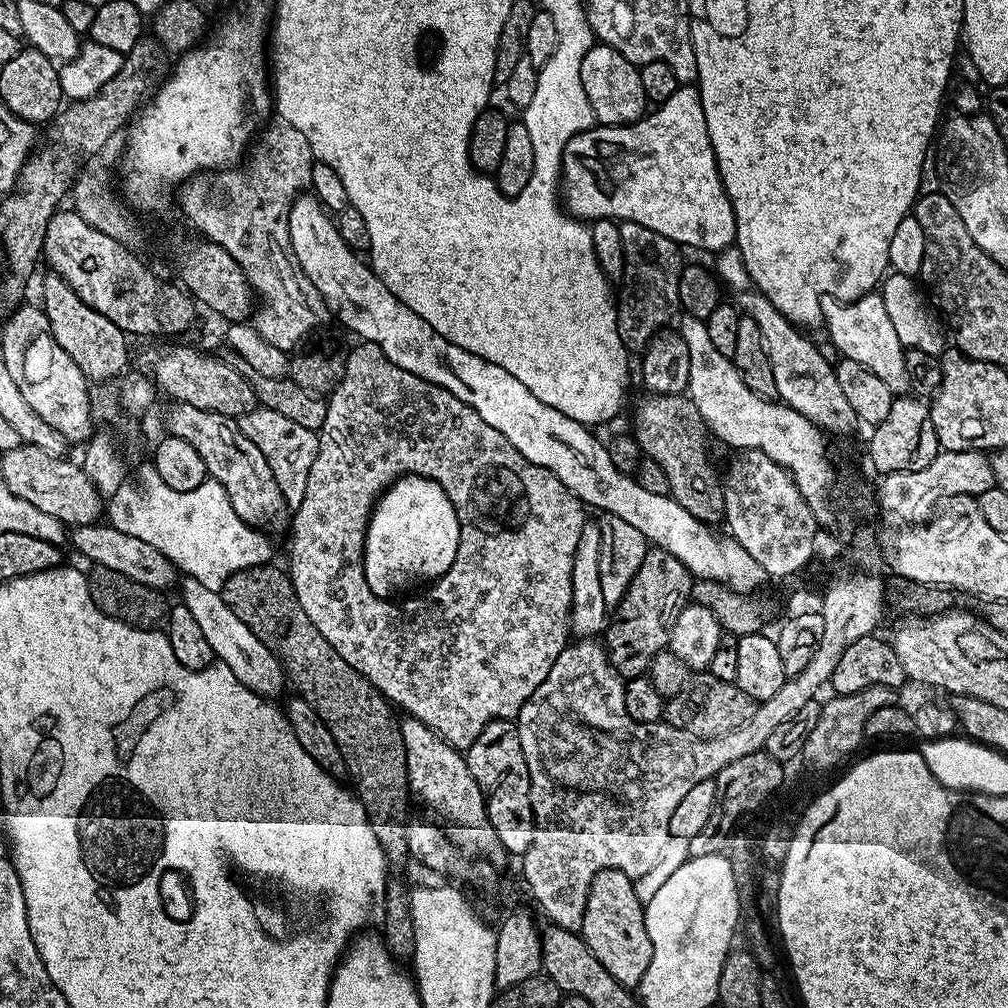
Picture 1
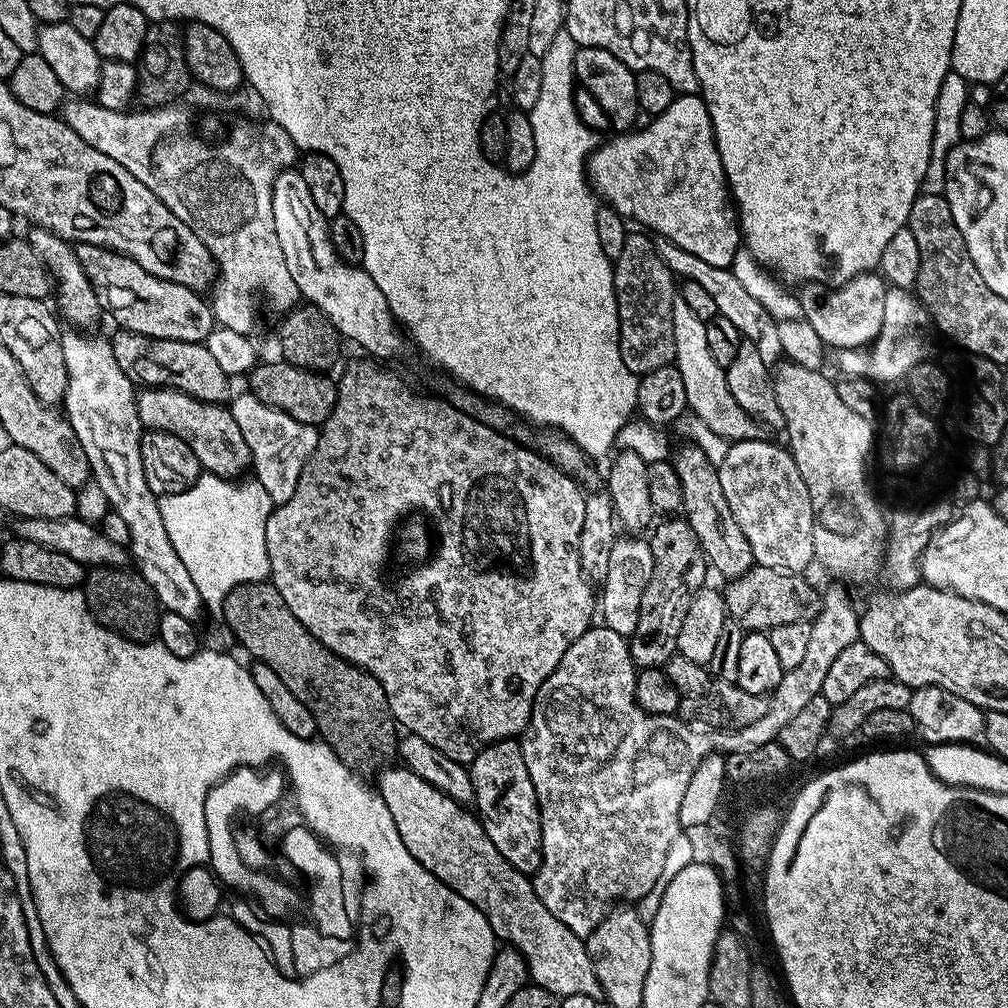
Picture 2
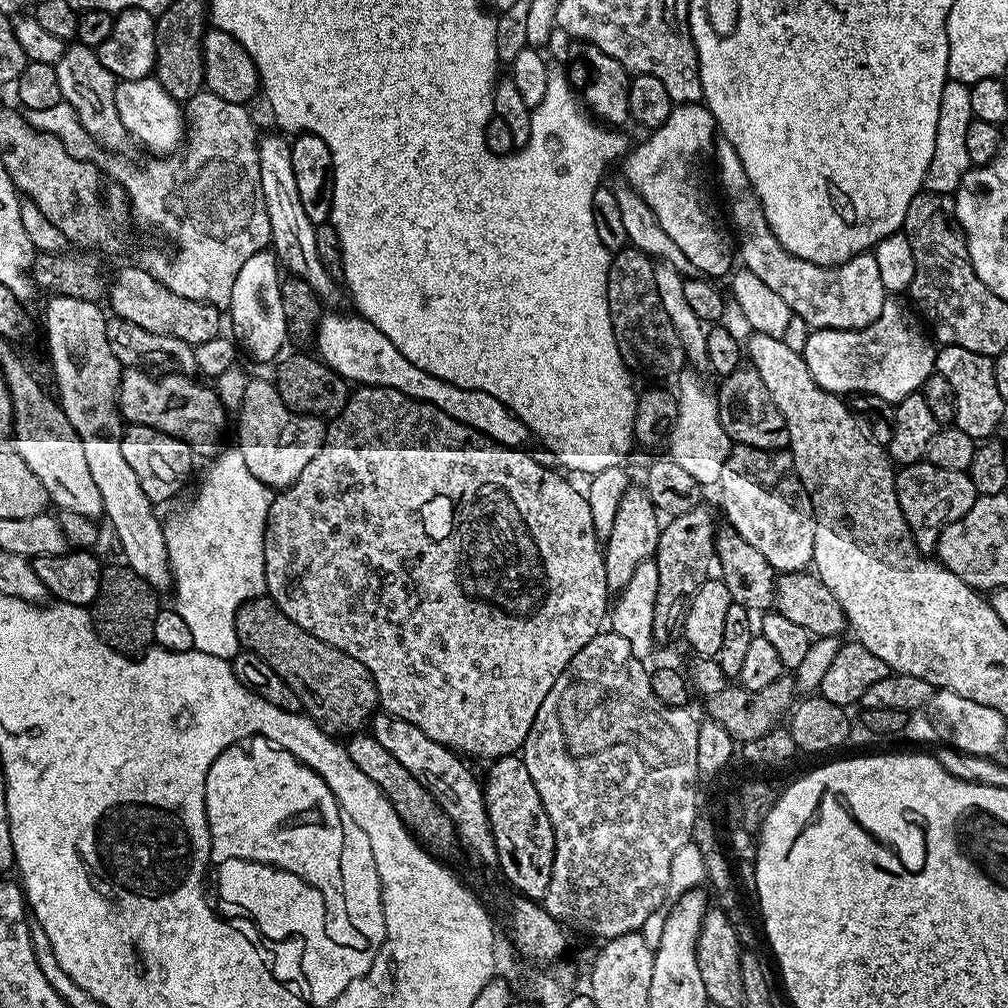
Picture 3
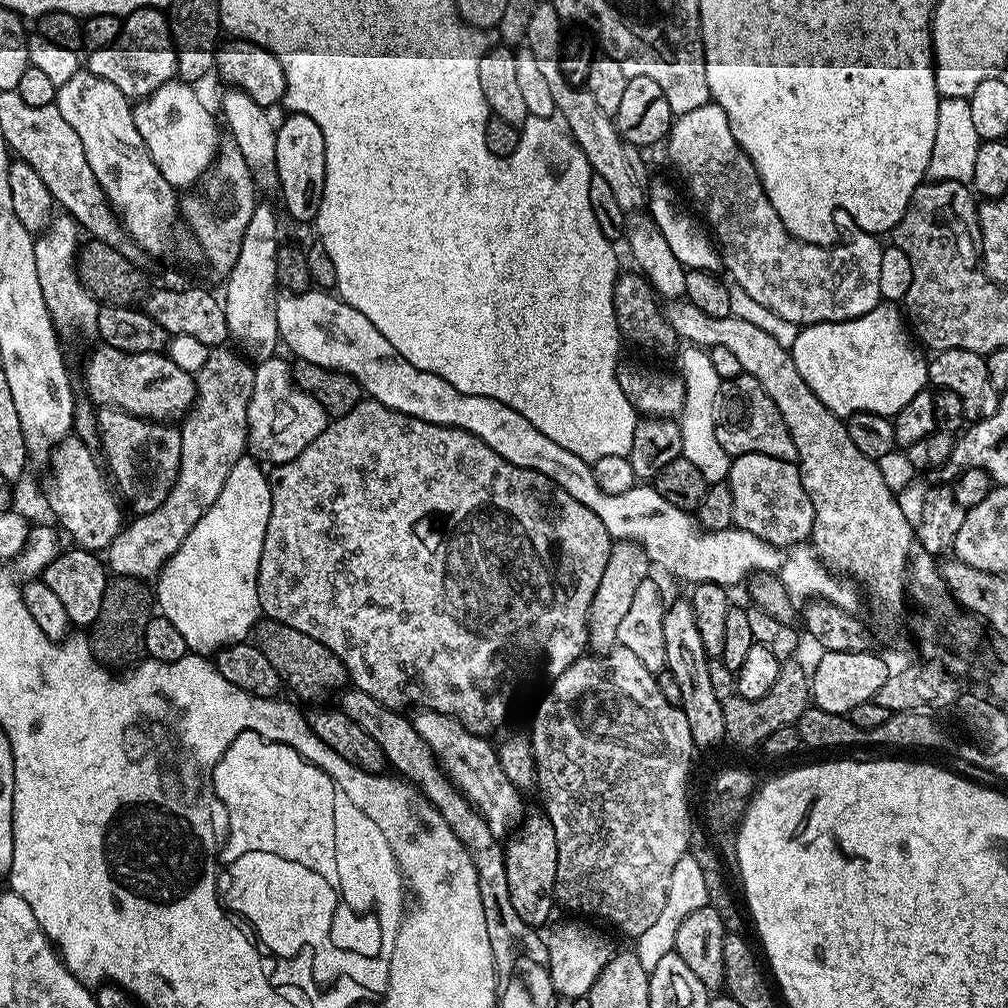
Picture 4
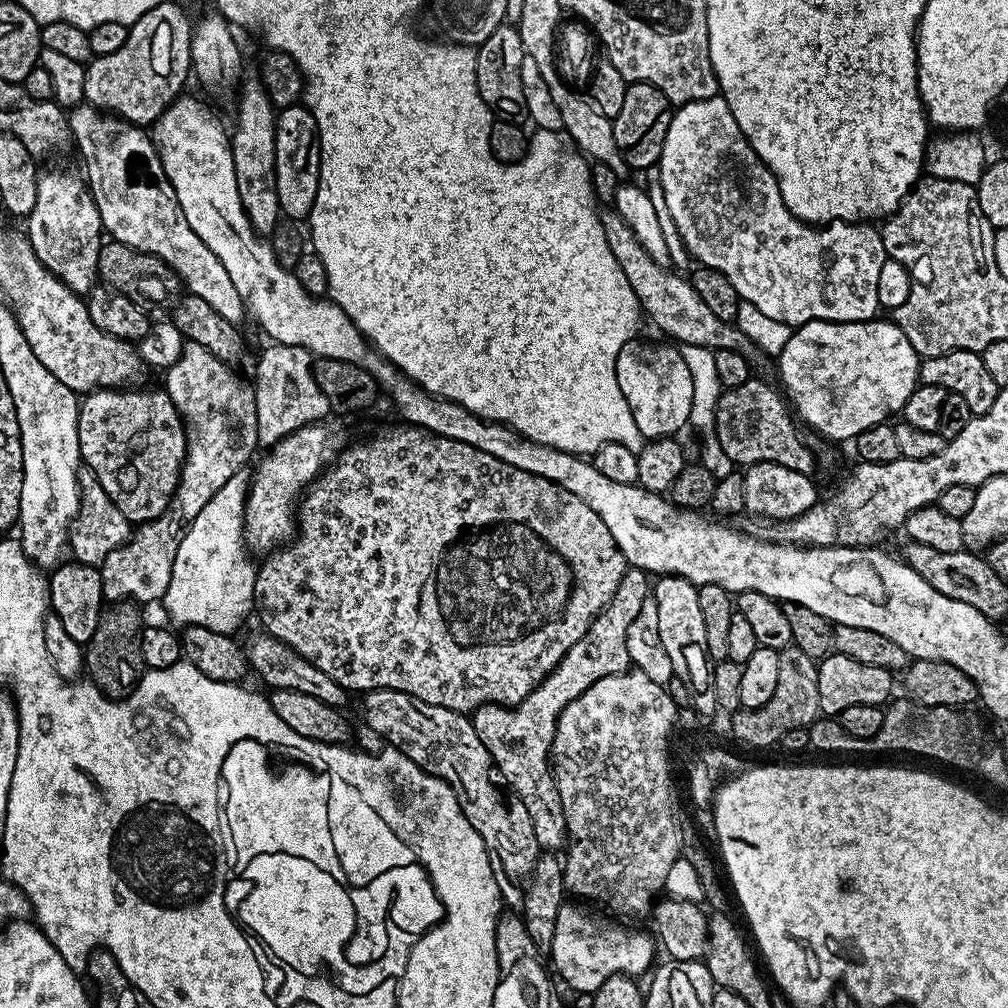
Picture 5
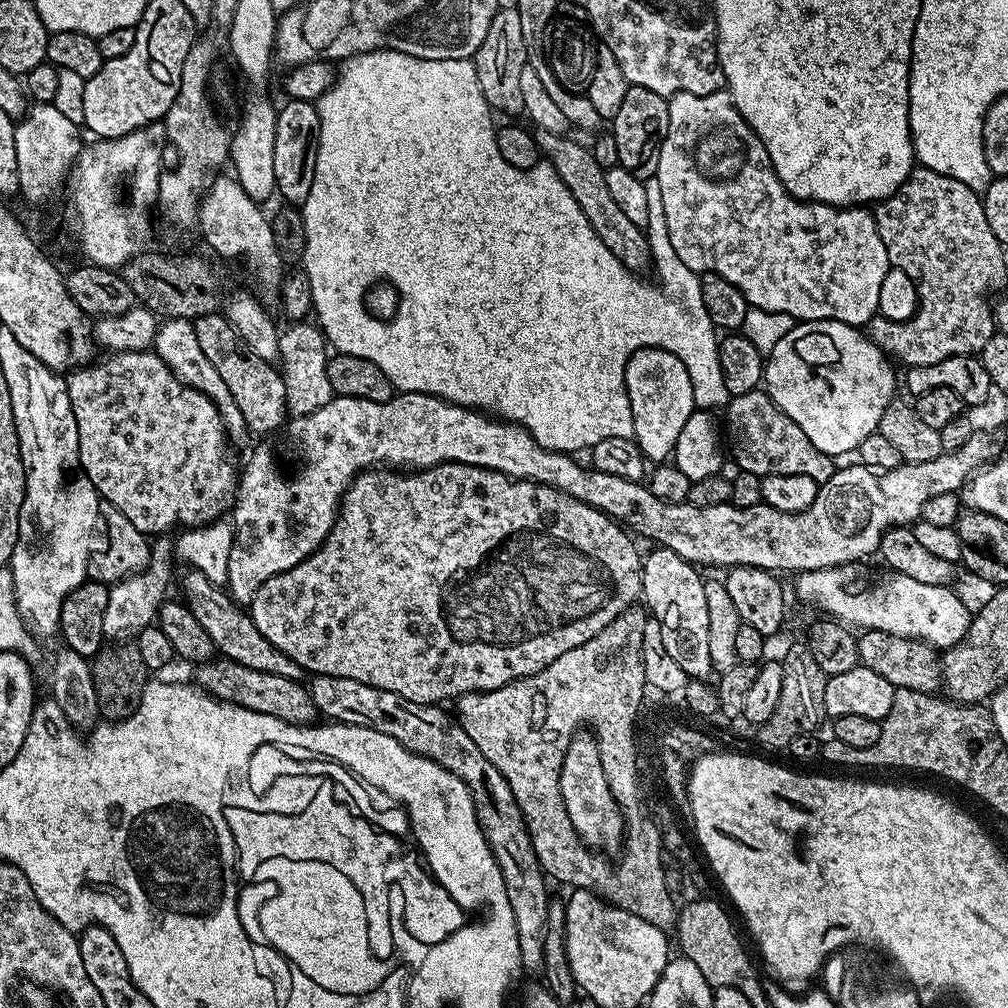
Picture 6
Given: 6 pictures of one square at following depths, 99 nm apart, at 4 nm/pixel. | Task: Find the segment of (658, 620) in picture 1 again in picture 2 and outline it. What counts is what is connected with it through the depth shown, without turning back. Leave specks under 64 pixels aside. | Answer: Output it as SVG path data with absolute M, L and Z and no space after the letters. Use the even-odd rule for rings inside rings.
M664 518L660 525L657 523L656 533L650 536L654 574L650 574L646 594L642 594L635 634L628 640L632 662L639 669L662 668L677 653L678 635L686 618L686 610L690 610L694 594L705 587L707 580L704 579L710 573L710 565L704 559L704 552L688 521L683 518L672 519L676 518Z

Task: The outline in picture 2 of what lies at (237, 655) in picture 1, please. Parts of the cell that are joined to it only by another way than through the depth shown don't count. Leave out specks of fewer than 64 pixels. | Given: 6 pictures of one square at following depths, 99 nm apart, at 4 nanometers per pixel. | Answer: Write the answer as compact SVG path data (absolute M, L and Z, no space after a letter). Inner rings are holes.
M68 330L60 338L62 358L66 358L66 378L68 379L62 405L63 415L68 417L82 450L86 450L91 479L96 480L98 486L102 488L114 516L116 512L117 518L124 523L124 528L128 531L126 544L130 549L135 571L139 572L140 577L154 590L163 611L182 614L182 618L192 620L199 612L202 612L204 603L198 594L198 586L194 586L194 581L191 580L186 566L182 566L182 558L178 558L178 550L170 546L166 526L162 526L160 501L146 482L140 453L142 425L138 418L138 406L136 405L137 389L132 389L135 388L134 381L126 374L122 374L122 366L118 366L117 360L114 359L111 343L105 337L103 340L100 336L88 335L92 334L84 330Z

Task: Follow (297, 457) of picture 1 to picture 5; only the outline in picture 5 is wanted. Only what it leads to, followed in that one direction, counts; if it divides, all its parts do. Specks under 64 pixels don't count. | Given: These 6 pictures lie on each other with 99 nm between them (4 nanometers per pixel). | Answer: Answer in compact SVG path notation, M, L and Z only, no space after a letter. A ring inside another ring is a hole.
M275 342L260 356L256 364L256 409L258 410L258 438L260 444L271 446L282 438L294 434L294 430L302 430L307 424L319 424L329 415L326 394L318 390L318 382L314 382L312 373L312 353L302 346L286 346Z

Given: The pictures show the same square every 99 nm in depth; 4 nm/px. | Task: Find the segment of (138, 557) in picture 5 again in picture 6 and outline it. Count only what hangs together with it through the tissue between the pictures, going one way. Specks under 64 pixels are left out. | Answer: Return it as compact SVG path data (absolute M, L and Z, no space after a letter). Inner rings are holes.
M168 322L161 323L156 330L154 351L157 356L162 358L162 362L166 362L166 366L180 383L185 384L187 388L193 388L206 394L206 398L210 398L210 402L214 402L214 406L220 411L229 441L249 439L250 433L246 418L242 418L242 410L238 410L238 402L234 402L230 389L226 386L226 382L222 382L218 370L214 370L210 358L206 358L206 354L202 354L202 346L198 346L195 327L173 326ZM168 538L151 545L147 568L133 572L122 580L117 580L108 589L106 614L103 619L103 632L107 639L128 638L149 627L157 619L161 604L165 603L168 583L172 580L172 560L174 561L174 544Z

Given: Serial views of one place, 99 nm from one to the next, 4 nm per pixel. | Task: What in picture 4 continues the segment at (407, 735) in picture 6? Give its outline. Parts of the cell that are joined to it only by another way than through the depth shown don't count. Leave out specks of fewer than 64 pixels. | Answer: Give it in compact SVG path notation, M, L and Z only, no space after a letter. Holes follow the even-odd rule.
M429 708L415 714L417 716L413 715L411 722L417 728L418 734L430 746L457 792L476 808L493 834L504 838L519 828L526 815L524 804L520 801L522 792L513 786L510 778L506 778L506 770L502 770L502 762L498 759L497 749L491 744L491 739L476 735L466 726L462 726L462 722L458 722L454 716L447 716Z

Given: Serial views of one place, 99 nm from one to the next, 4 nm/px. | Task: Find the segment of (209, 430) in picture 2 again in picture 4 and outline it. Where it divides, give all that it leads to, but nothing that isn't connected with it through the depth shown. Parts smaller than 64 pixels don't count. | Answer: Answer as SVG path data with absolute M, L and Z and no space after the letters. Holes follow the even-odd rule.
M105 343L99 347L89 354L84 364L84 388L93 405L119 408L143 420L172 422L175 416L183 417L196 401L195 375L182 370L182 366L174 366L164 352L130 354L126 350L114 350Z

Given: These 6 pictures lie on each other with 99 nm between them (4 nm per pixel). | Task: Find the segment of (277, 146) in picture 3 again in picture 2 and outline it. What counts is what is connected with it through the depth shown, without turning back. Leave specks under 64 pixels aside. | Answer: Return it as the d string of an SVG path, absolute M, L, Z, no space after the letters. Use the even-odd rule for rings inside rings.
M283 170L277 174L276 181L273 184L273 210L274 210L274 230L278 230L278 242L282 246L282 254L286 258L286 270L290 270L290 278L294 278L294 286L298 286L301 297L307 303L318 306L318 310L322 310L322 314L326 314L326 318L330 318L330 322L340 332L341 337L345 341L353 340L360 348L365 348L367 355L372 358L380 358L376 356L392 356L400 348L401 329L398 327L396 320L392 317L390 306L386 302L386 298L382 294L382 290L378 290L378 286L374 286L374 280L370 278L370 274L364 271L363 267L349 264L347 260L342 259L334 250L334 246L328 237L328 220L318 210L318 206L314 206L314 198L310 198L310 190L306 190L306 178L302 178L299 170Z

